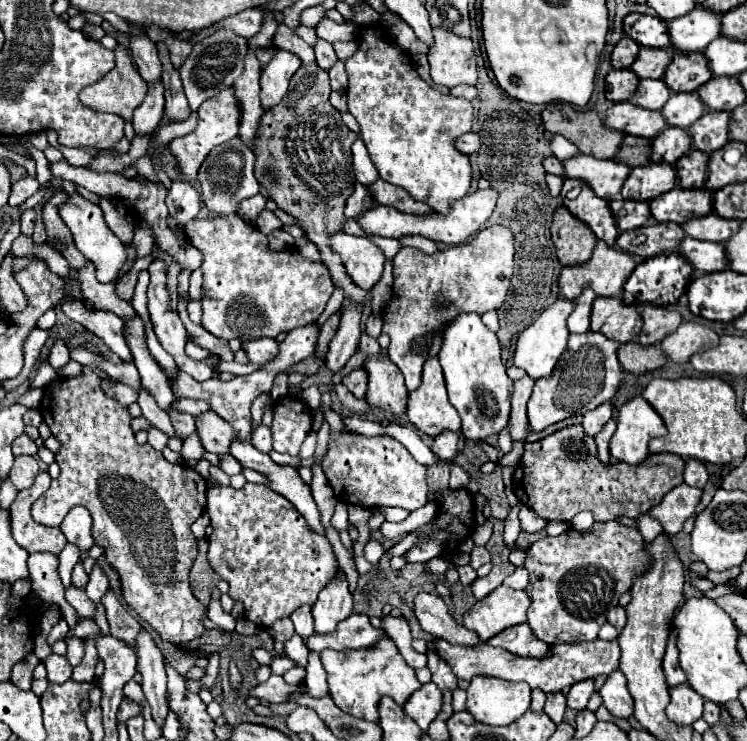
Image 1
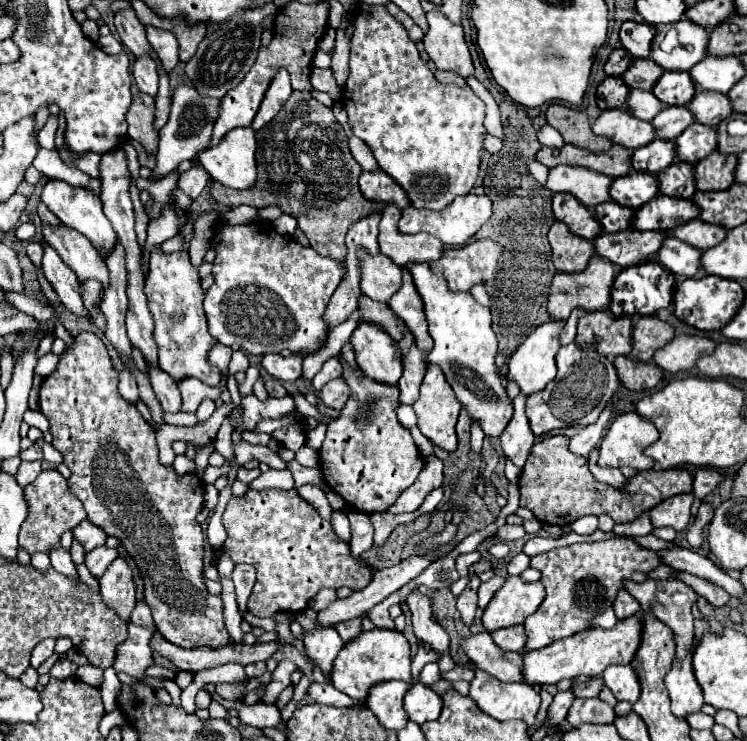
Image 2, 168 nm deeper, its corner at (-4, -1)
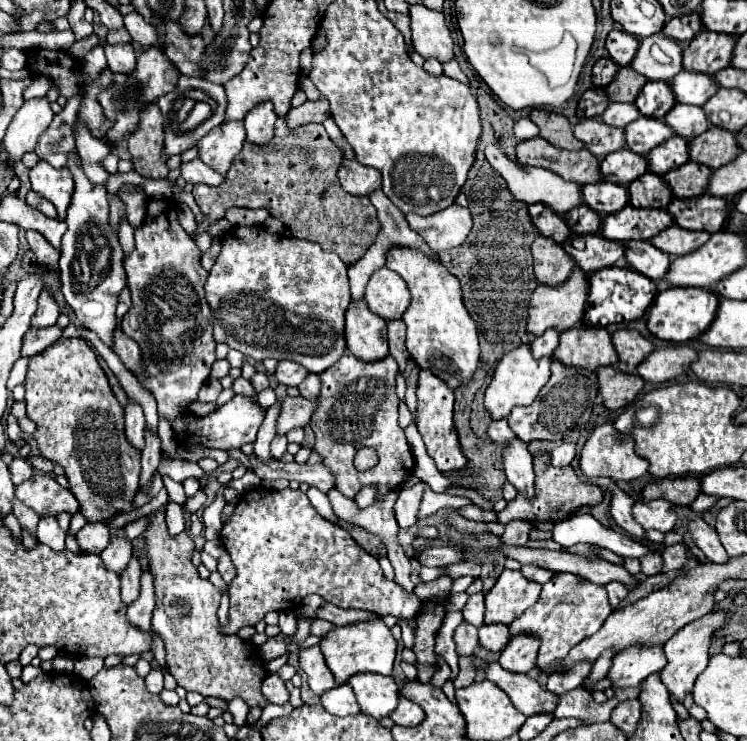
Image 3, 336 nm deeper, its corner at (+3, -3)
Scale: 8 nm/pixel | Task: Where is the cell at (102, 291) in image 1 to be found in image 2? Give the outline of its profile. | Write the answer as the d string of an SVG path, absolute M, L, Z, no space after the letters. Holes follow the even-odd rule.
M42 225L44 239L56 253L64 259L64 263L78 275L80 281L98 279L104 289L108 287L108 267L94 249L94 245L82 235L68 227L48 227Z

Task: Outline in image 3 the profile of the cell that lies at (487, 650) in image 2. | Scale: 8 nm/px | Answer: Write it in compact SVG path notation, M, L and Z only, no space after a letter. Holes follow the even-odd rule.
M489 663L485 673L489 681L493 681L499 689L503 689L509 695L511 703L525 717L537 713L553 713L557 705L557 695L541 689L541 685L533 677L525 673L509 673L499 663Z

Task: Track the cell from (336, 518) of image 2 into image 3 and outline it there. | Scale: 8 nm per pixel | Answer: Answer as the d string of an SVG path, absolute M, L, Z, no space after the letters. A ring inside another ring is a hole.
M309 487L307 497L309 497L311 505L313 505L313 507L315 507L315 509L325 517L325 519L329 519L329 521L335 521L335 523L337 523L337 517L335 517L335 513L333 513L333 509L331 509L329 499L327 499L327 495L325 495L325 493L317 491L315 487Z

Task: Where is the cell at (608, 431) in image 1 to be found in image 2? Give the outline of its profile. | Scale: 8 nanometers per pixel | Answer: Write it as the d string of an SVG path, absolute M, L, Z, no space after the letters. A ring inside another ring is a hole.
M598 447L592 449L592 453L588 455L588 461L590 461L590 473L598 479L598 481L604 481L608 485L616 485L616 489L622 489L622 485L626 483L626 477L620 473L620 469L616 467L600 467L598 465Z

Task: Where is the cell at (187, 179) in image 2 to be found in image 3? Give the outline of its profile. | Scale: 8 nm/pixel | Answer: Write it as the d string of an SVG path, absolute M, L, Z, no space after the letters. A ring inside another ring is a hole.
M199 157L181 165L181 177L187 183L193 183L193 185L205 183L205 185L215 185L215 187L221 185L223 179L225 179L225 175L221 175L217 171L211 171L209 165L205 165Z

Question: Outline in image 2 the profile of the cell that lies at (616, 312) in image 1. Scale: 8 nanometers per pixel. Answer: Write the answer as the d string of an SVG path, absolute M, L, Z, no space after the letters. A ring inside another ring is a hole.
M608 309L588 311L578 321L576 341L580 345L596 345L604 357L628 355L632 351L632 319L614 317Z

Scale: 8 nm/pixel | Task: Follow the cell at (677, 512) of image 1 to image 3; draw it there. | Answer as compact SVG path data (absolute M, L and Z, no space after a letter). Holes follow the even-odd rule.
M657 499L657 501L637 501L633 505L633 517L643 529L657 529L661 533L667 533L673 529L677 515L671 503Z

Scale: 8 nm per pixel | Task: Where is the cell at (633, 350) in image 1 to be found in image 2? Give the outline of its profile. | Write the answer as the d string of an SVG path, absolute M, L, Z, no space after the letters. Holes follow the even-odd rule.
M624 355L614 359L614 367L618 371L622 385L626 385L628 389L634 389L634 391L654 387L662 379L662 373L664 373L654 361L640 363L640 361L632 361L630 357L624 357Z

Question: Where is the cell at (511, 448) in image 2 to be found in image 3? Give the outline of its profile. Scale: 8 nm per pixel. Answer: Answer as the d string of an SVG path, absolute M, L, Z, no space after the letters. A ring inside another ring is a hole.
M513 439L509 445L507 445L507 451L505 451L505 473L507 473L507 481L519 491L519 493L525 493L525 497L531 497L535 495L535 489L533 489L533 459L531 459L531 453L527 451L527 445L519 439Z

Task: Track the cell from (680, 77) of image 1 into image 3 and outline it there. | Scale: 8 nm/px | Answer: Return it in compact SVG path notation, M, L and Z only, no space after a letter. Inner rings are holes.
M647 81L635 99L635 107L641 111L641 115L655 119L663 119L673 105L673 91L669 91L669 85L661 81Z

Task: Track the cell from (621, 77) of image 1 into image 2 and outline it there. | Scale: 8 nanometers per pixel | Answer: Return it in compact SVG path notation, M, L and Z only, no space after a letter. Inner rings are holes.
M606 77L600 85L598 85L598 93L596 93L596 101L600 109L622 109L626 105L630 89L624 85L622 77Z

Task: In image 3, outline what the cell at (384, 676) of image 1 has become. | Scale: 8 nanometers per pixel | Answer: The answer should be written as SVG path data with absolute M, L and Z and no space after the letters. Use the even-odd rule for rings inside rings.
M381 617L367 619L365 623L353 623L349 627L333 627L329 633L323 635L319 647L339 685L345 683L351 675L365 673L365 671L391 675L395 653L397 653L397 641L393 639L389 627L381 621Z

